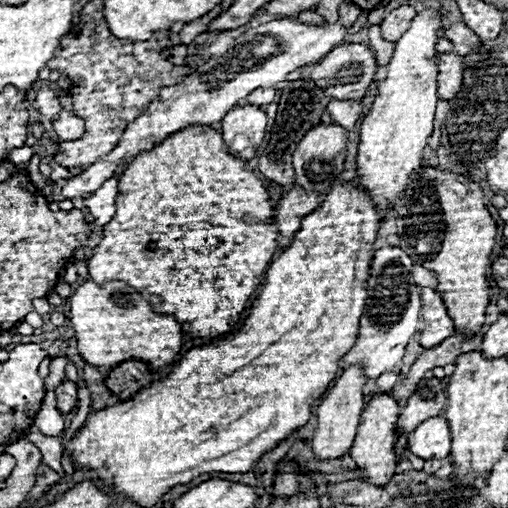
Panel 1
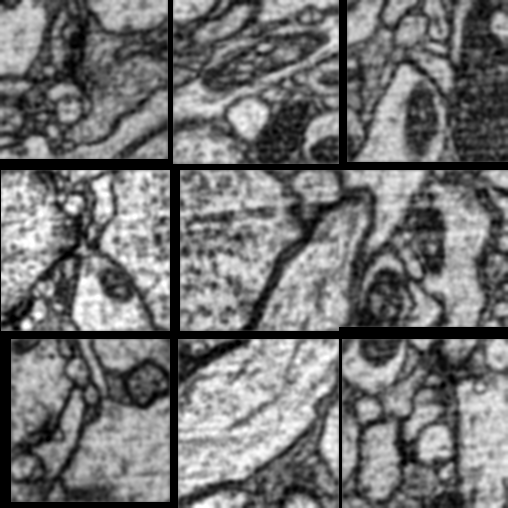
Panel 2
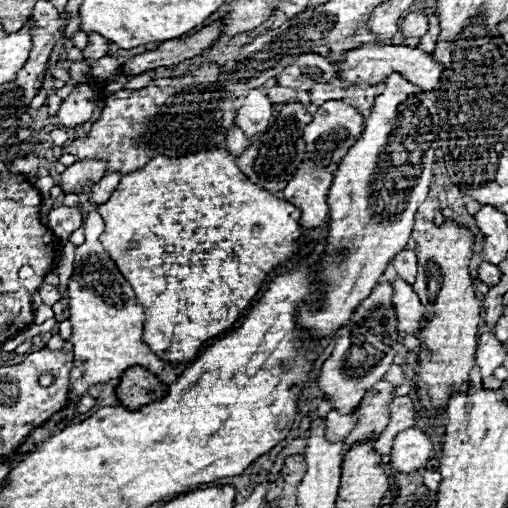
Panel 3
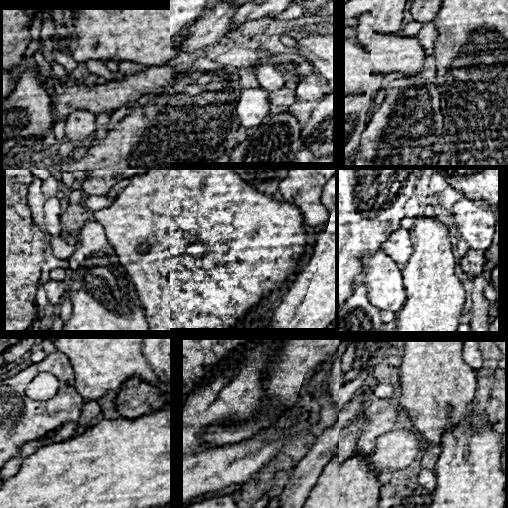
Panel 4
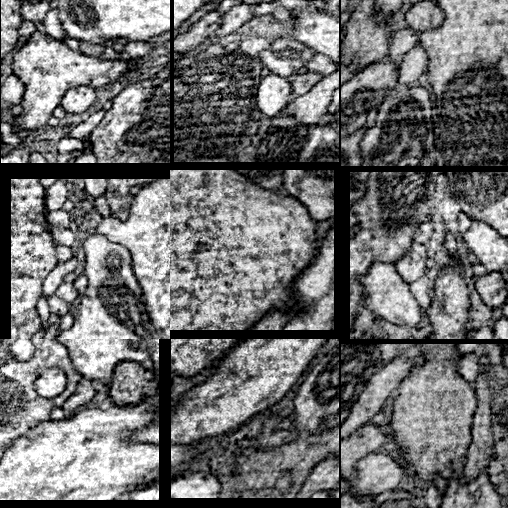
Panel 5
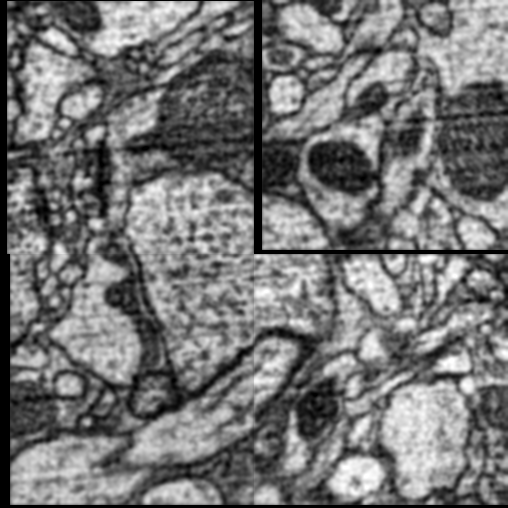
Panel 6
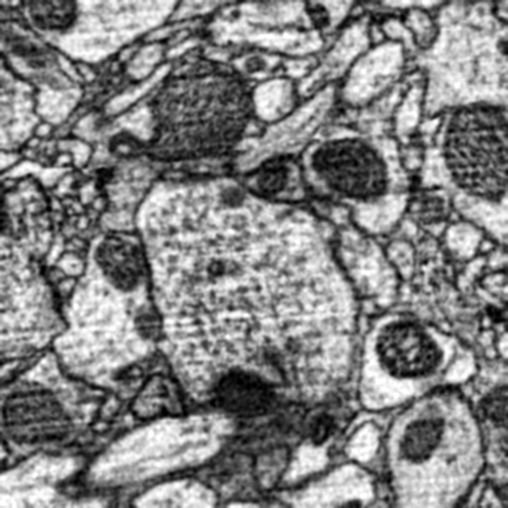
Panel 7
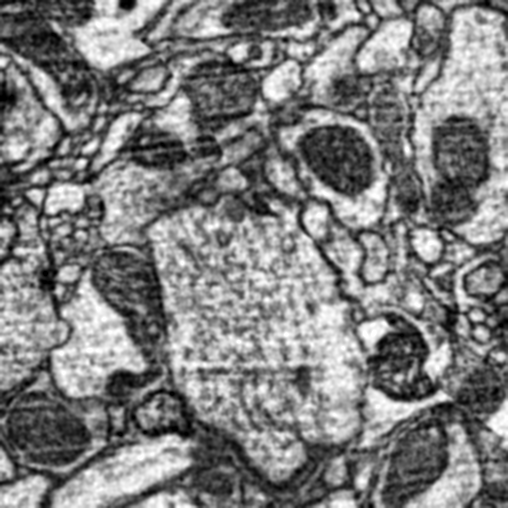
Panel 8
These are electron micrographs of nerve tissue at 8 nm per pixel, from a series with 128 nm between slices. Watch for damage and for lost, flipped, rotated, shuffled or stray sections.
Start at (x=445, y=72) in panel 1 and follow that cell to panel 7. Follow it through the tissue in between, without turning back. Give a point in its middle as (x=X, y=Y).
(x=287, y=27)

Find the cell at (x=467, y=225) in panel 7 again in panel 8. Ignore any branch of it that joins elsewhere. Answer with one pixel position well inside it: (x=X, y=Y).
(x=426, y=244)

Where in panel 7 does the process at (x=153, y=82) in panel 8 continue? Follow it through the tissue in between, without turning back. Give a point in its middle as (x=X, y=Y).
(x=147, y=60)

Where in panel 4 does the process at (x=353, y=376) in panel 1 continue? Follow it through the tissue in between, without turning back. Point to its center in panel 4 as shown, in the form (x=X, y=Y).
(x=331, y=499)

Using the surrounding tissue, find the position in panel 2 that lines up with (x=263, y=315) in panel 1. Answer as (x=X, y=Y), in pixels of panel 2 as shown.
(x=276, y=316)

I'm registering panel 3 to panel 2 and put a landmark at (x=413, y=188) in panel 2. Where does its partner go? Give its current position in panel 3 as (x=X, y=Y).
(x=409, y=200)

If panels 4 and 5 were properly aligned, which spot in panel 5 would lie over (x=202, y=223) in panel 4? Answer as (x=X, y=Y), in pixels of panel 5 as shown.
(x=203, y=215)

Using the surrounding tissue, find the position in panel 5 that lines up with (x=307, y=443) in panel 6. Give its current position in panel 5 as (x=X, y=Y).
(x=309, y=435)

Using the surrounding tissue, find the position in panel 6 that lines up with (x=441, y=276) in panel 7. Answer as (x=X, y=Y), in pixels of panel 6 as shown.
(x=429, y=275)

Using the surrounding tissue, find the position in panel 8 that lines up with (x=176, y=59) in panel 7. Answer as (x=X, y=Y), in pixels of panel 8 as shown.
(x=186, y=48)

